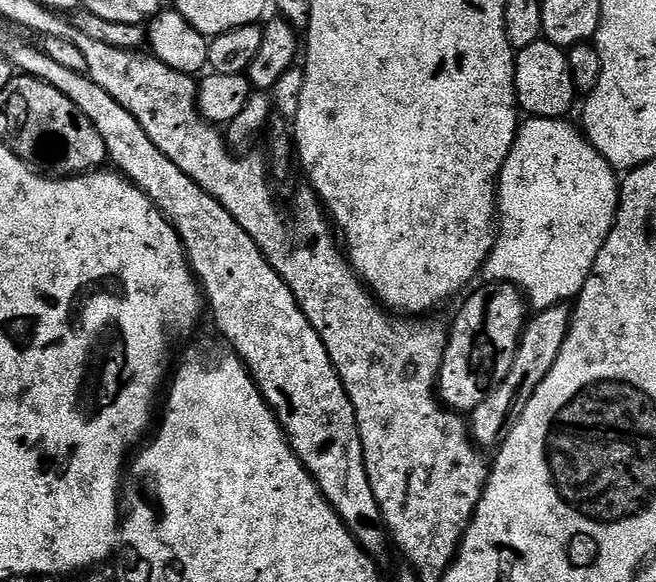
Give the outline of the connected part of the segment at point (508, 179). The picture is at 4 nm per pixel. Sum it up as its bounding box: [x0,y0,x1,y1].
[482,118,620,310]

